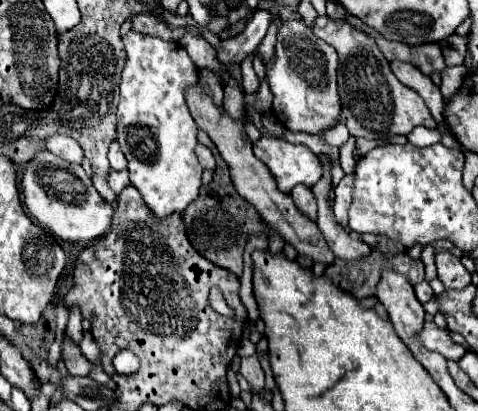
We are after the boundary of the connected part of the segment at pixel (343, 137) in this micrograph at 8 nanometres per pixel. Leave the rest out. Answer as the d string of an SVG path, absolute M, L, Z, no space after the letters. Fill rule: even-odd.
M338 123L338 125L336 125L336 127L332 127L330 131L322 133L322 139L324 139L324 141L328 141L330 145L336 145L336 147L344 145L344 143L348 141L348 137L350 137L350 133L348 133L348 129L344 127L344 123Z

